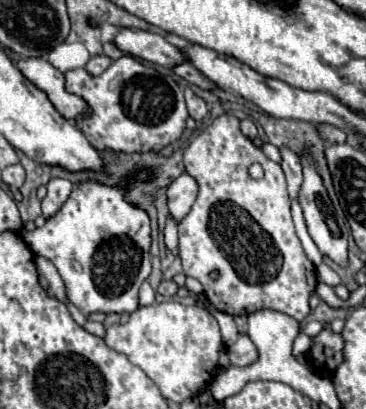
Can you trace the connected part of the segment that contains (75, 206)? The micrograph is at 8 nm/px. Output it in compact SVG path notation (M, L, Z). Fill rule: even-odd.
M94 179L78 183L74 187L74 191L70 193L70 197L60 207L60 211L54 217L46 219L44 227L34 229L34 231L24 231L24 239L28 241L28 245L32 247L32 251L36 255L44 255L46 259L50 259L56 265L56 269L66 285L68 301L74 303L86 317L96 311L100 311L100 313L124 313L124 311L132 313L138 307L138 289L152 271L152 263L150 263L152 237L150 237L150 217L138 205L126 201L126 185L108 187ZM114 239L116 239L116 247L118 247L116 255L110 255L112 259L108 259L106 263L96 263L94 251L98 249L98 245L108 243L110 247L114 247Z

